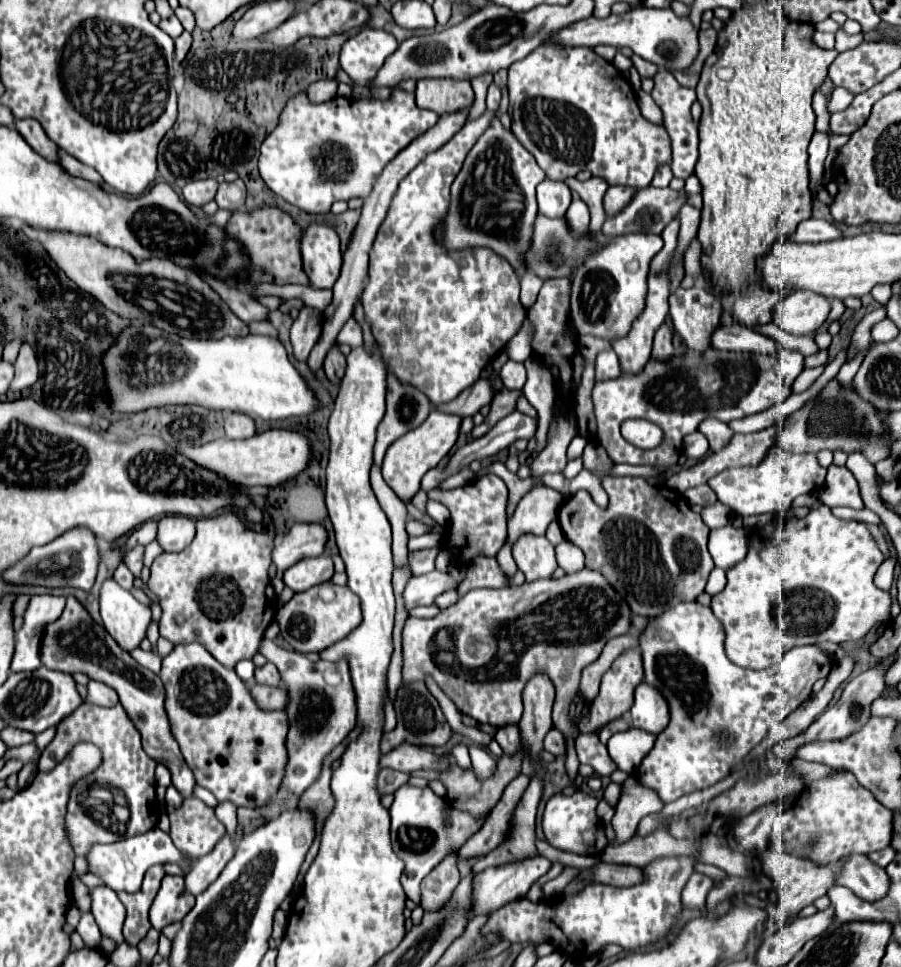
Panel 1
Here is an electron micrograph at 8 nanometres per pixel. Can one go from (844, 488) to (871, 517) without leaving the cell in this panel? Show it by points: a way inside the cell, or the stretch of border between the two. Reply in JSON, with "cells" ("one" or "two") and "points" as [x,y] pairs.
{"cells":"two","points":[[831,509],[836,507],[849,507],[854,508],[855,510],[860,510],[864,507]]}

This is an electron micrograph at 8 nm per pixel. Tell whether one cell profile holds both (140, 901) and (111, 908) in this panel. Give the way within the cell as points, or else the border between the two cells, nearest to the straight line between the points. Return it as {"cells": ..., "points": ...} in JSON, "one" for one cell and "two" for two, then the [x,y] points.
{"cells":"two","points":[[118,893],[119,900],[121,900],[123,906],[125,906],[125,910],[127,910],[127,917],[125,918],[125,923],[123,924],[124,941]]}

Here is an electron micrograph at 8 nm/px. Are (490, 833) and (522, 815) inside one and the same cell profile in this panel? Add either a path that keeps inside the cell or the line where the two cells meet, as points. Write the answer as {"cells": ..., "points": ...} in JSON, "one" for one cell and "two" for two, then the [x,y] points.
{"cells":"two","points":[[477,859],[490,852],[493,848],[496,848],[508,834],[513,810],[517,807],[523,792],[529,785],[530,776]]}

